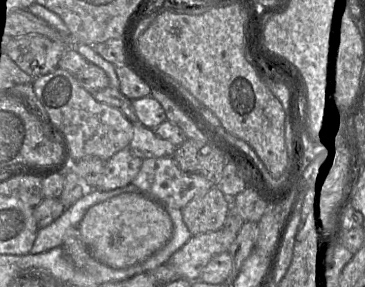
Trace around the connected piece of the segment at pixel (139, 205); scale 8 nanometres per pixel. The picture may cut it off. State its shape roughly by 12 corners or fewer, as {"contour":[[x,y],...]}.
{"contour":[[131,191],[79,230],[97,261],[126,269],[173,234],[164,205]]}

